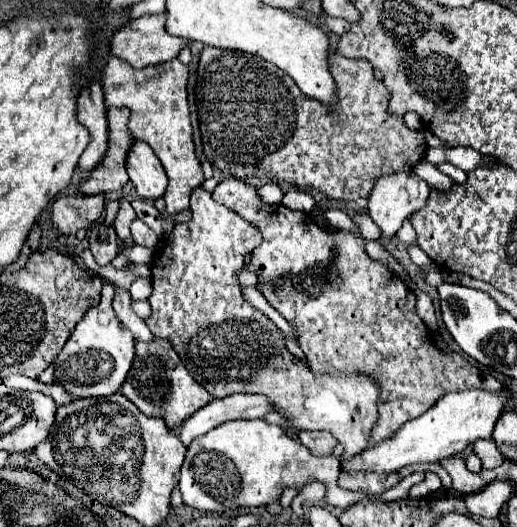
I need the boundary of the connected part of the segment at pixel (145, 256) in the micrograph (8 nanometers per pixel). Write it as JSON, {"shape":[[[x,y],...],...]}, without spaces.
{"shape":[[[135,244],[133,247],[126,249],[124,255],[135,263],[148,263],[153,257],[153,250]]]}

